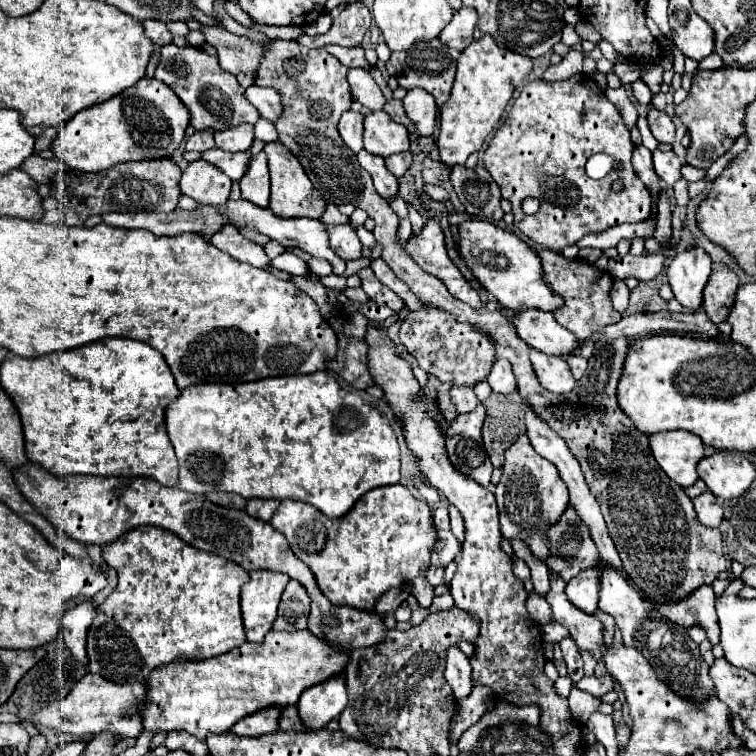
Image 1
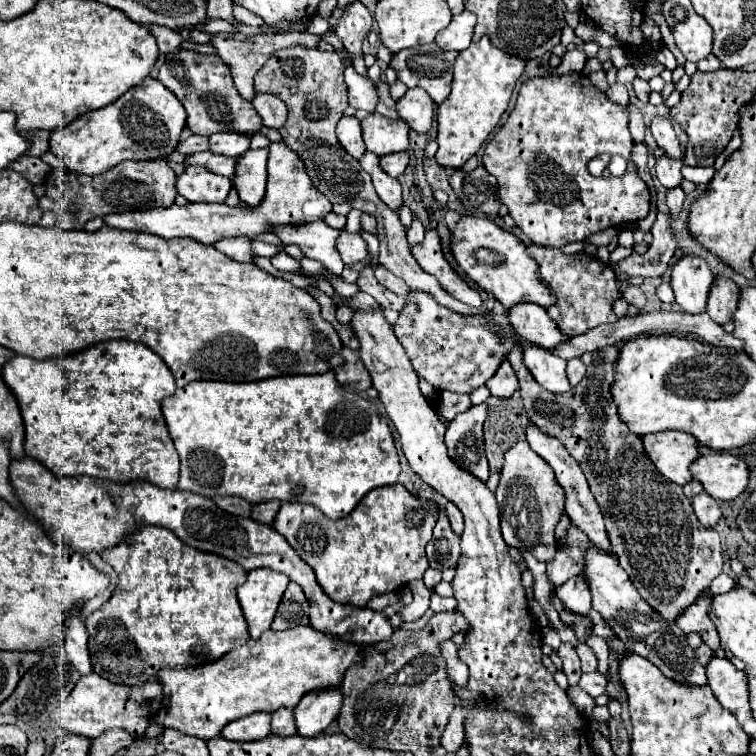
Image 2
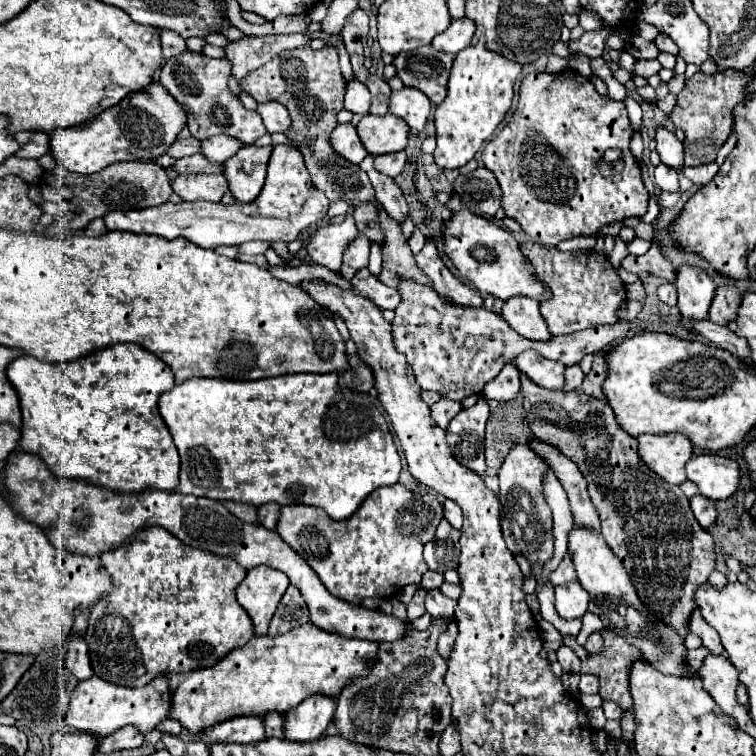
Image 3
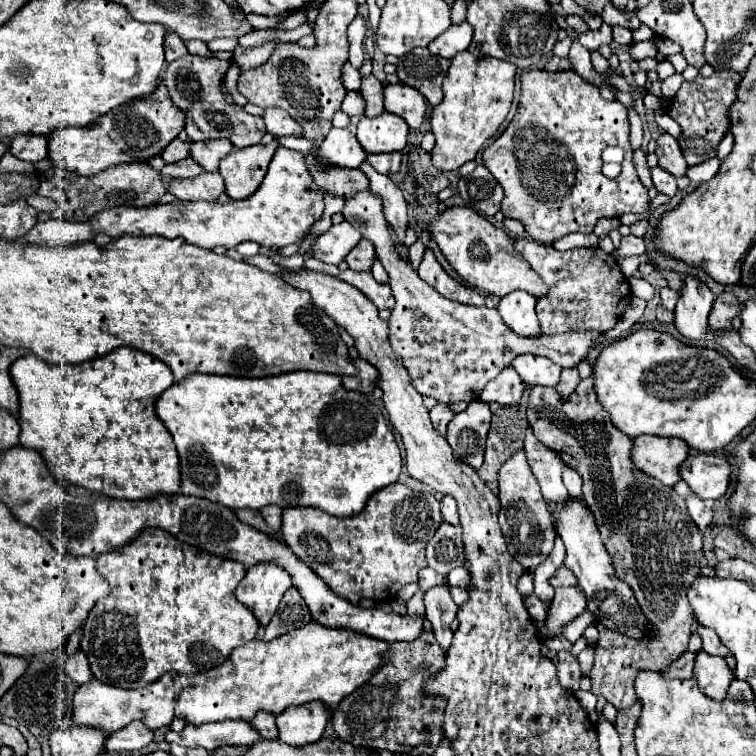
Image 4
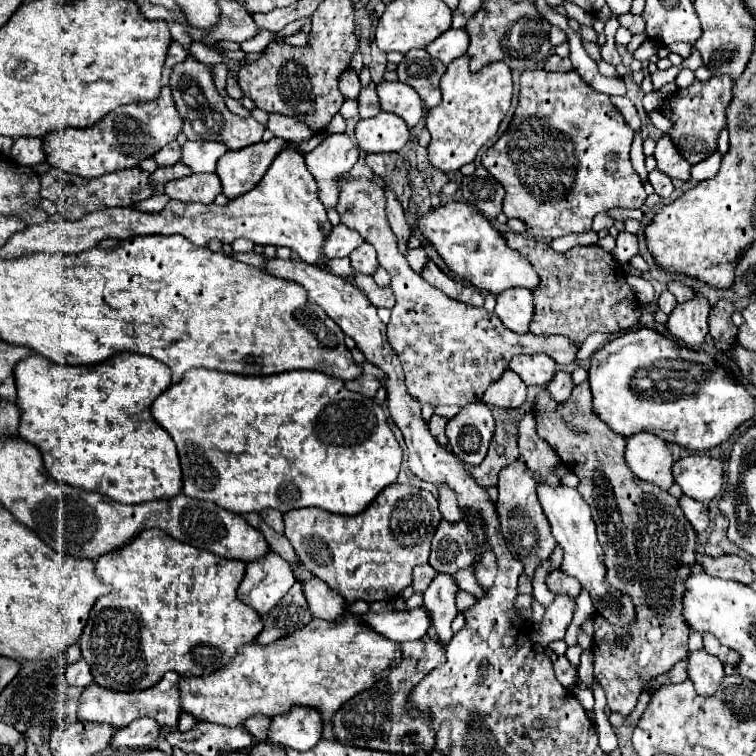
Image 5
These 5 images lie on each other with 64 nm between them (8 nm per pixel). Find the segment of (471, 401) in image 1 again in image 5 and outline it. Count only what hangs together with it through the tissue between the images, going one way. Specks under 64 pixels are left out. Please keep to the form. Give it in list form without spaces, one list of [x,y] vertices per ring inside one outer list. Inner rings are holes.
[[[432,416],[432,420],[430,420],[430,432],[434,434],[434,438],[438,440],[438,444],[446,444],[448,446],[448,440],[446,440],[446,434],[444,434],[444,426],[446,426],[446,418],[442,418],[442,416]]]

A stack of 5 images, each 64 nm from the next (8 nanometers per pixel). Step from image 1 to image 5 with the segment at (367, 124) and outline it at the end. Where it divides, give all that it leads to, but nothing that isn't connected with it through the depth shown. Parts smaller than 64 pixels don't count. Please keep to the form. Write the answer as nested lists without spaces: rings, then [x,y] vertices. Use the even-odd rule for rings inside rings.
[[[380,112],[356,124],[356,140],[362,152],[400,152],[408,138],[406,122],[390,112]]]

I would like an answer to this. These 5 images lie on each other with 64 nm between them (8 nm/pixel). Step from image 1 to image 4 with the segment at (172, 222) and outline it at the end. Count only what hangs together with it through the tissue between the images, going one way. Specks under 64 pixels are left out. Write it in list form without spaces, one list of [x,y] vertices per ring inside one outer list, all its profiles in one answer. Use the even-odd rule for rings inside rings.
[[[278,148],[268,172],[260,184],[260,188],[248,196],[246,200],[230,200],[228,204],[218,202],[180,202],[178,204],[162,204],[152,208],[110,208],[106,212],[98,212],[94,220],[86,220],[86,224],[70,224],[70,220],[48,220],[36,224],[30,232],[26,232],[16,242],[34,244],[34,246],[72,246],[80,242],[94,240],[96,234],[108,234],[110,238],[120,236],[164,236],[178,238],[182,236],[186,242],[200,248],[234,248],[244,240],[252,240],[260,246],[282,248],[288,244],[300,246],[304,238],[310,234],[310,228],[322,218],[324,210],[324,192],[314,184],[304,154]]]

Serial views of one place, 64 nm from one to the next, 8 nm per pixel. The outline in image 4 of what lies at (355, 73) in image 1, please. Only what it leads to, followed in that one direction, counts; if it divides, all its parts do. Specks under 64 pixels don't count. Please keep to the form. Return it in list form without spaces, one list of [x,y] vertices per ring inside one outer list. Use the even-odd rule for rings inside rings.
[[[348,92],[344,102],[342,102],[342,110],[348,116],[364,116],[364,98],[360,92]]]

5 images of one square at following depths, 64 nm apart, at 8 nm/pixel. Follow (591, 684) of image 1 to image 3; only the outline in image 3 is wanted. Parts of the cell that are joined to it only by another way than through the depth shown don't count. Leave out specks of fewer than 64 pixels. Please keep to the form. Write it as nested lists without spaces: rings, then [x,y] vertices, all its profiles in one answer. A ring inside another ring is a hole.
[[[584,674],[580,680],[580,692],[584,694],[596,694],[598,692],[598,678],[592,674]]]

